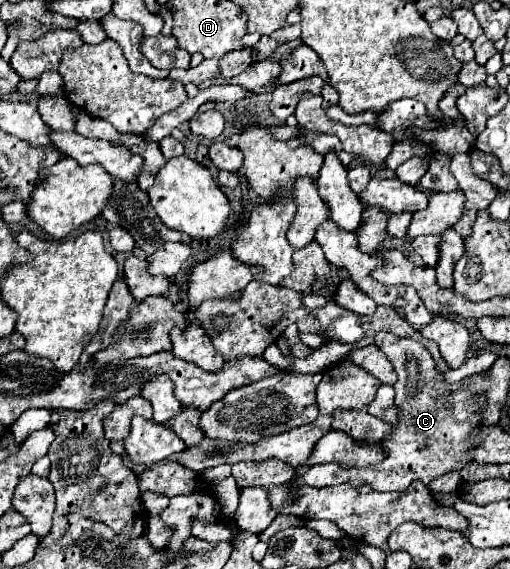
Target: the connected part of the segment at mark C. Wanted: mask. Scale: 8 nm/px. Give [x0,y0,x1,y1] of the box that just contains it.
[290,332,482,492]

